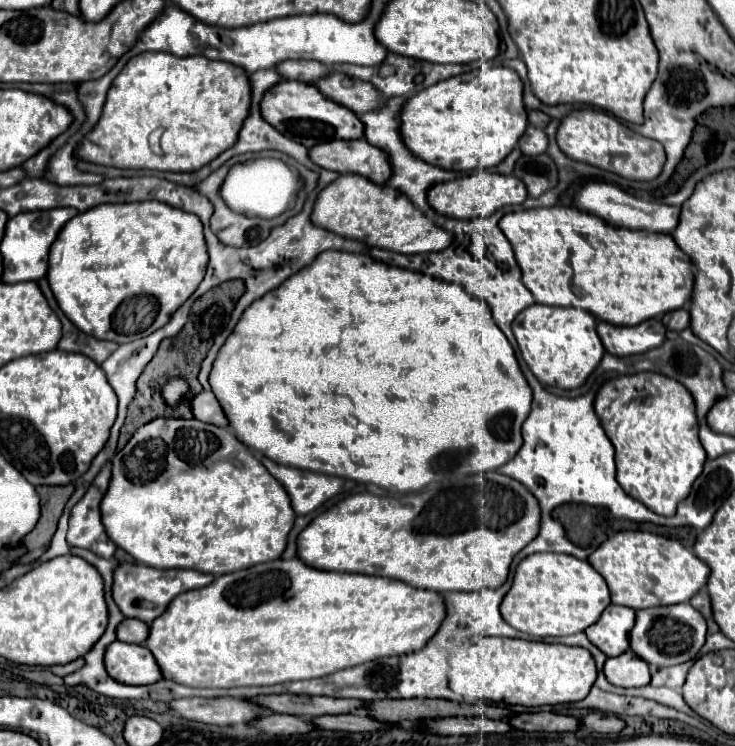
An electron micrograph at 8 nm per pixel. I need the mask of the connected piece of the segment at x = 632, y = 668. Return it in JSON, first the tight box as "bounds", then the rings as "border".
{"bounds":[604,651,650,687],"border":[[[626,651],[618,657],[610,657],[604,663],[604,675],[618,687],[644,687],[650,683],[648,663],[642,661],[634,651]]]}

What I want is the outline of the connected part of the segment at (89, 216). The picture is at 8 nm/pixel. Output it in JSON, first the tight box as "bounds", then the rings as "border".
{"bounds":[48,201,208,343],"border":[[[140,201],[140,203],[122,203],[122,205],[120,203],[118,205],[98,205],[98,207],[88,209],[86,213],[78,213],[74,219],[70,219],[66,223],[66,227],[62,227],[62,231],[58,233],[56,243],[50,247],[48,281],[50,281],[50,287],[54,291],[54,297],[60,305],[60,309],[78,329],[82,329],[84,333],[88,333],[96,339],[106,339],[106,341],[114,341],[114,343],[130,343],[130,341],[142,339],[142,337],[154,333],[156,329],[164,327],[164,323],[170,321],[170,317],[176,313],[176,309],[198,289],[198,285],[204,279],[206,267],[208,267],[208,251],[206,251],[206,241],[204,241],[200,219],[194,213],[174,209],[160,201]]]}

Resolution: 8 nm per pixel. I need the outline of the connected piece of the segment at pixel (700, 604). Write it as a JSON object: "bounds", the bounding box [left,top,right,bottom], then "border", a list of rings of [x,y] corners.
{"bounds":[690,589,712,619],"border":[[[702,589],[698,595],[694,595],[692,599],[690,599],[690,605],[692,607],[696,607],[706,619],[710,619],[712,617],[712,605],[710,605],[710,595],[708,595],[708,591],[706,589]]]}

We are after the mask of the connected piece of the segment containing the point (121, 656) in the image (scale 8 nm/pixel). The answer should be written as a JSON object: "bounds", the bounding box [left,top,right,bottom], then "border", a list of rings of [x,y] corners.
{"bounds":[106,641,162,685],"border":[[[114,641],[106,651],[106,671],[112,679],[126,685],[150,685],[162,679],[154,655],[144,645]]]}

